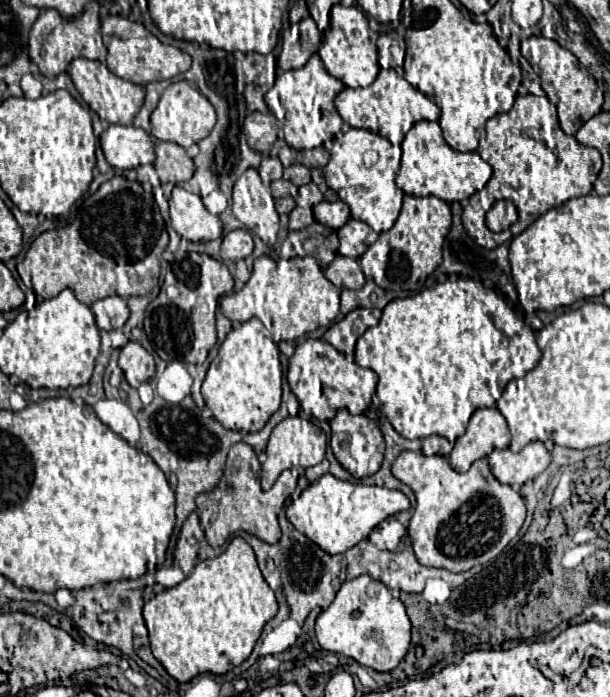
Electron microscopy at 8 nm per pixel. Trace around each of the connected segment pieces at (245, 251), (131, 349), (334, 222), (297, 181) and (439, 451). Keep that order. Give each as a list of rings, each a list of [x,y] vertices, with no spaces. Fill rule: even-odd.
[[[235,229],[223,237],[221,243],[221,259],[223,261],[239,261],[253,253],[253,237],[245,229]]]
[[[129,341],[119,355],[119,367],[125,373],[125,379],[131,387],[139,387],[155,375],[155,361],[139,343]]]
[[[321,201],[319,205],[313,207],[313,215],[315,219],[321,223],[321,225],[327,225],[331,229],[339,229],[343,227],[351,213],[349,213],[349,207],[343,203],[343,201],[335,201],[335,203],[329,203],[329,201]]]
[[[293,163],[289,169],[287,169],[287,175],[289,175],[289,181],[297,187],[301,185],[307,185],[311,183],[311,171],[307,167],[303,167],[301,163]]]
[[[433,435],[422,440],[421,451],[426,456],[442,455],[448,456],[453,450],[453,443],[446,438]]]

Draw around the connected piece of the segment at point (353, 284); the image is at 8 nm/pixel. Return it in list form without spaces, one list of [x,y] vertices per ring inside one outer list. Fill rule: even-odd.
[[[343,255],[333,259],[333,263],[325,269],[325,277],[339,289],[361,289],[366,283],[359,261]]]

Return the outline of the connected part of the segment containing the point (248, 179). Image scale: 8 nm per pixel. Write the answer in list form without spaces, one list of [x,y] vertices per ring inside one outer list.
[[[247,169],[237,179],[231,209],[233,215],[265,245],[273,245],[277,241],[279,215],[275,211],[275,199],[255,169]]]

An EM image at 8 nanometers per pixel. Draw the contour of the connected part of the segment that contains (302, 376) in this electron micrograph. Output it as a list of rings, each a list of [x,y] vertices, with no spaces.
[[[307,339],[295,347],[295,355],[289,359],[287,381],[307,415],[319,421],[331,421],[341,407],[349,409],[353,415],[361,415],[375,393],[377,375],[371,369],[363,369],[357,363],[347,361],[333,345],[321,339]]]

